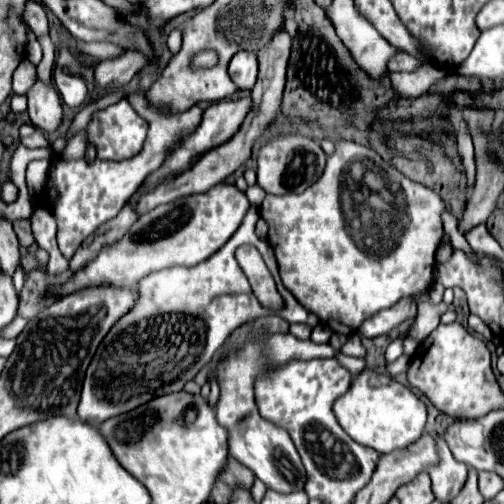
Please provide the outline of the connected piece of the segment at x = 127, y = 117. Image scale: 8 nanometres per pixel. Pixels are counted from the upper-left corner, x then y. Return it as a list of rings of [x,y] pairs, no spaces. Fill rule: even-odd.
[[[124,98],[114,106],[108,106],[94,114],[92,122],[88,124],[88,142],[96,144],[96,152],[104,160],[126,160],[140,152],[144,146],[148,132],[148,122],[136,114],[136,110],[130,106],[130,102]]]

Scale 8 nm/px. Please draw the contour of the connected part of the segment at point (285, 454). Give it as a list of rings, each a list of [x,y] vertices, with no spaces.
[[[274,334],[264,346],[248,344],[248,348],[240,352],[232,352],[224,358],[218,368],[218,384],[220,384],[220,400],[216,404],[218,422],[230,432],[228,438],[228,454],[242,466],[250,468],[256,478],[260,478],[266,488],[276,490],[280,494],[292,494],[304,488],[306,470],[300,462],[300,456],[288,436],[280,426],[264,420],[258,414],[254,400],[254,380],[266,366],[276,366],[288,360],[312,360],[312,358],[334,358],[340,350],[334,350],[330,344],[316,344],[312,340],[298,340],[292,334]]]

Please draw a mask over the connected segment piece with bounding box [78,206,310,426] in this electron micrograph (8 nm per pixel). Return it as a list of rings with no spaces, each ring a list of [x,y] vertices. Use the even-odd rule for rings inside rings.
[[[252,206],[242,226],[224,244],[224,248],[220,248],[220,252],[216,252],[202,264],[192,268],[172,266],[168,270],[152,272],[140,280],[138,304],[106,334],[86,370],[82,398],[78,406],[80,420],[98,426],[112,416],[130,412],[140,404],[154,400],[156,396],[182,390],[186,382],[190,382],[198,374],[198,370],[210,362],[212,354],[224,346],[224,342],[236,328],[250,320],[268,316],[270,310],[262,310],[260,302],[250,292],[248,278],[236,264],[234,250],[242,244],[252,244],[254,248],[258,248],[270,274],[274,276],[286,308],[280,310],[280,318],[288,320],[290,324],[308,322],[308,310],[302,310],[302,306],[284,288],[278,276],[278,266],[270,244],[254,234],[258,218],[258,208]]]

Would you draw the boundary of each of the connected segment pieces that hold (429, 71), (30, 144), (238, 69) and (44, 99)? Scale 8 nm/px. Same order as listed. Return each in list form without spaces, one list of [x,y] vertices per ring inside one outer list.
[[[422,64],[414,72],[394,72],[390,74],[394,88],[400,92],[400,96],[418,98],[422,96],[434,82],[438,82],[446,72],[434,64]]]
[[[36,129],[34,134],[29,137],[20,137],[19,143],[23,144],[28,148],[40,148],[50,146],[45,137],[45,134],[39,129]]]
[[[240,50],[232,58],[228,72],[230,72],[230,78],[234,80],[234,84],[240,86],[240,90],[250,90],[256,84],[256,74],[258,74],[256,54]]]
[[[38,78],[26,96],[28,96],[28,116],[32,124],[36,124],[46,132],[56,130],[62,120],[62,104],[56,88],[52,84],[44,84]]]

